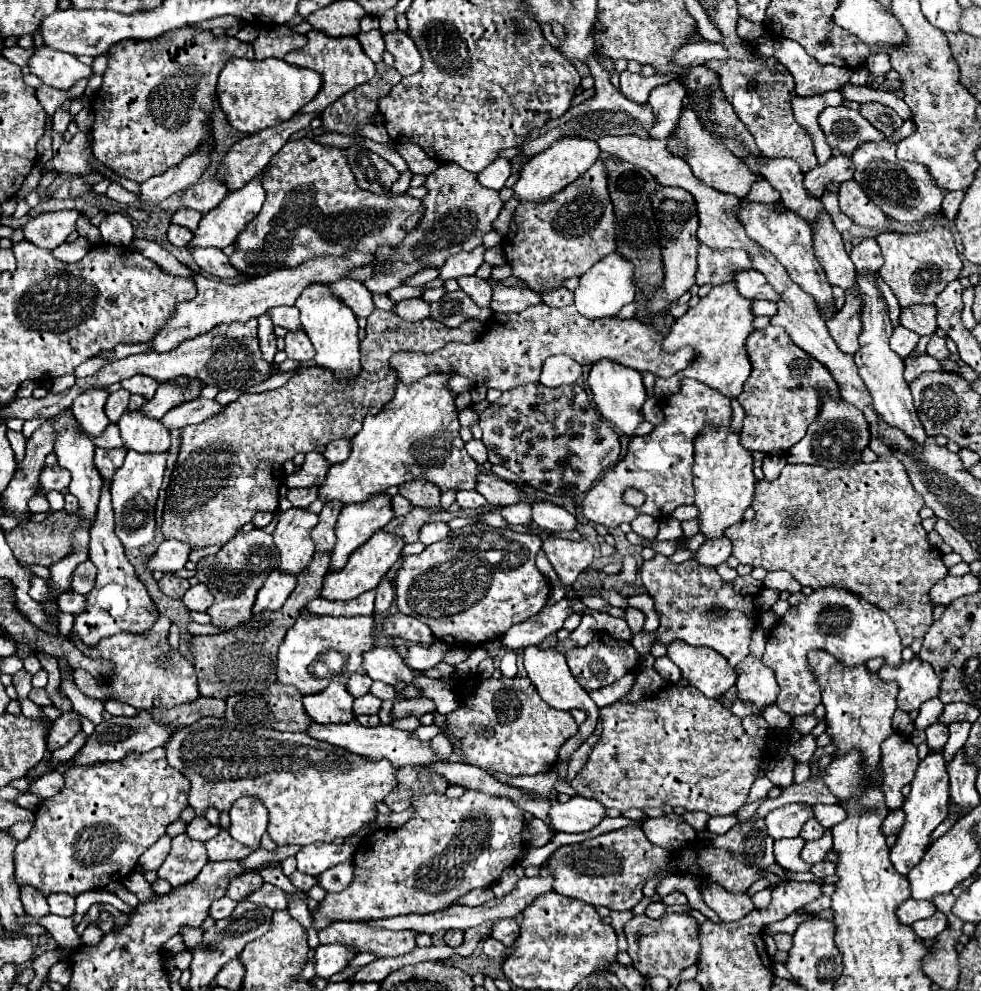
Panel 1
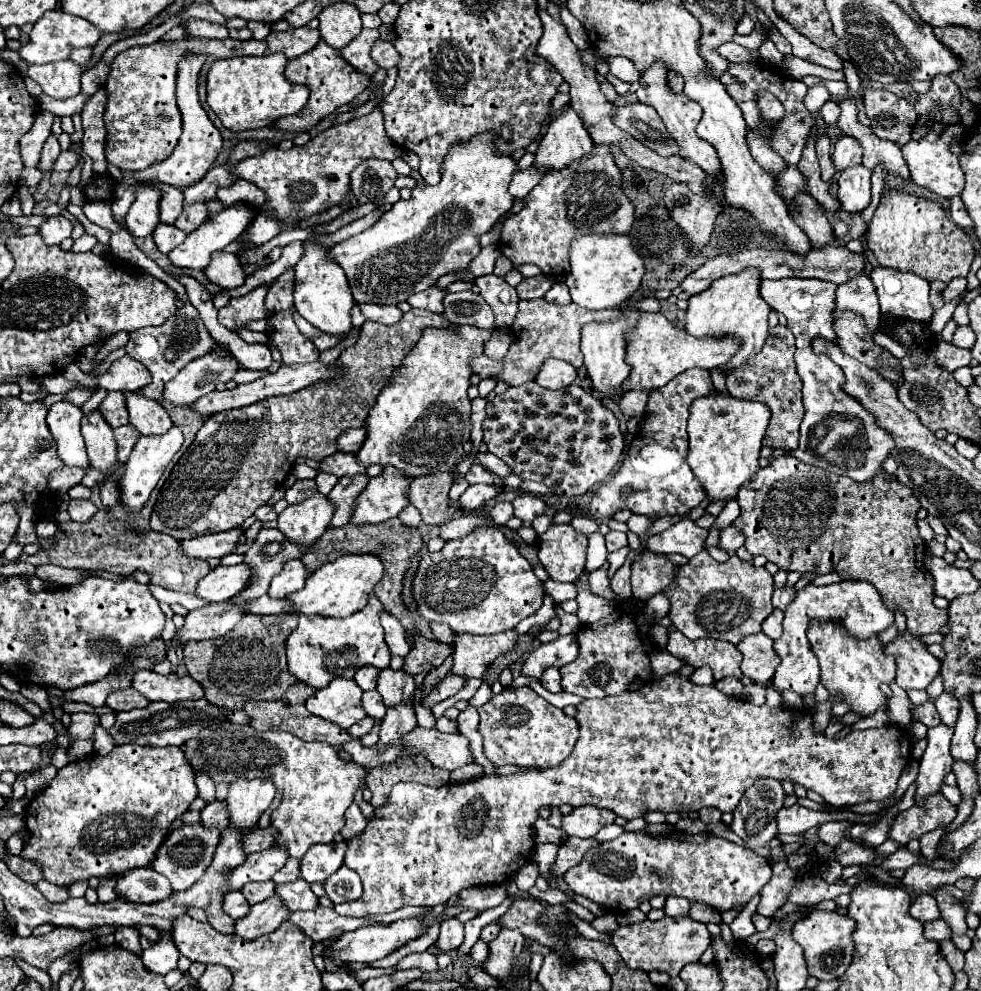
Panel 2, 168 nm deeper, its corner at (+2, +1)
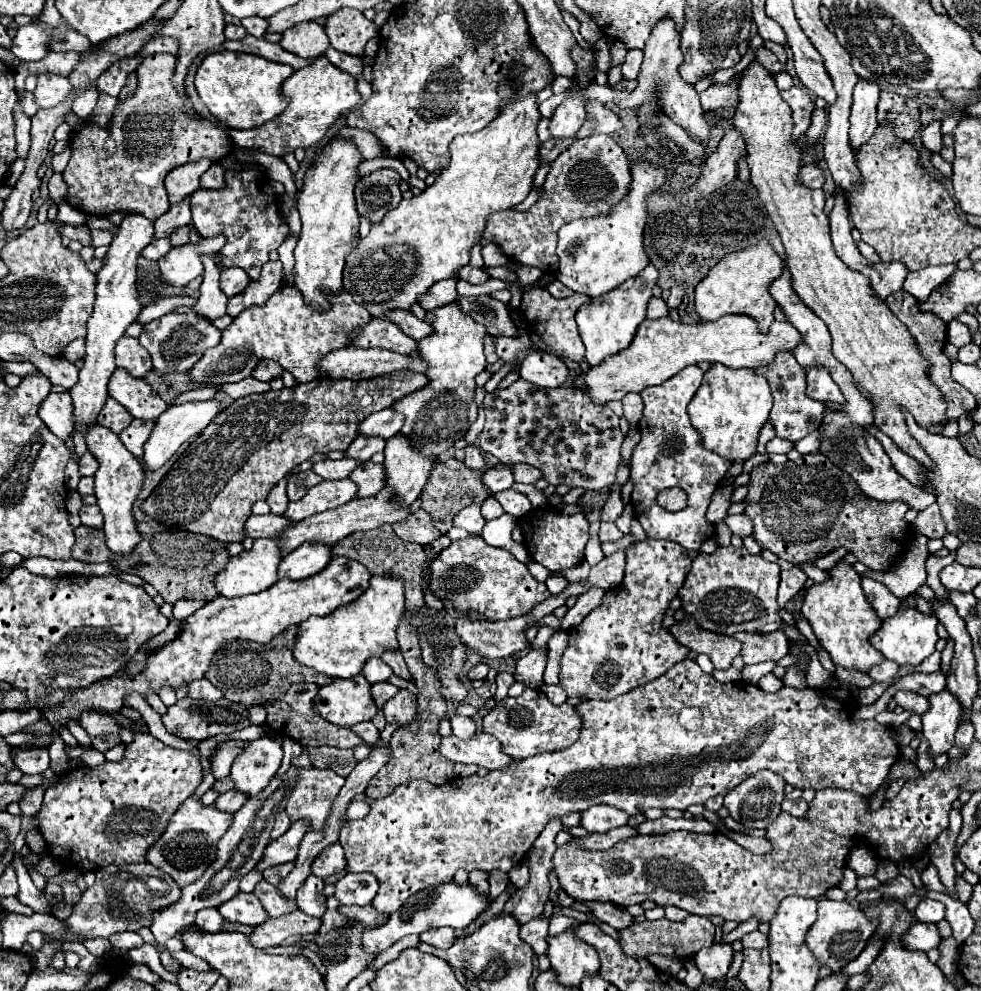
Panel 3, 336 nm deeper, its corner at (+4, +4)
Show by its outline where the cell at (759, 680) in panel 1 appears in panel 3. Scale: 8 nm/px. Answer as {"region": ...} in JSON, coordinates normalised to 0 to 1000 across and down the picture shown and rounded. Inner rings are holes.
{"region":[[[791,636],[785,640],[773,640],[773,638],[752,638],[748,642],[758,650],[756,664],[758,670],[775,670],[775,668],[795,668],[803,660],[803,644]]]}

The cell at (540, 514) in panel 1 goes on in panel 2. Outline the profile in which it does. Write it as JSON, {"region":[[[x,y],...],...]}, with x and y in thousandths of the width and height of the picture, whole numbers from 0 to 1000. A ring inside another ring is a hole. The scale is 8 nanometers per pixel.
{"region":[[[528,499],[524,506],[524,522],[532,524],[534,528],[540,528],[546,520],[552,520],[557,514],[557,508],[548,499]]]}

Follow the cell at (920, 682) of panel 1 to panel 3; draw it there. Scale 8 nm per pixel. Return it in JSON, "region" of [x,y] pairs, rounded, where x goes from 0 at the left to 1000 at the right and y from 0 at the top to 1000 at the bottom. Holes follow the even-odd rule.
{"region":[[[917,614],[907,626],[901,626],[895,638],[891,640],[889,650],[909,668],[915,672],[936,672],[942,664],[946,664],[954,654],[956,640],[954,640],[954,630],[956,624],[948,620],[940,620],[934,614]]]}

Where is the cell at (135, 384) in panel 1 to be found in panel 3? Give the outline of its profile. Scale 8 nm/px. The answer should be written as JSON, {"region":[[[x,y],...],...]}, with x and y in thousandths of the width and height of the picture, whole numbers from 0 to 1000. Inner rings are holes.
{"region":[[[124,339],[118,347],[118,371],[130,373],[137,381],[147,381],[155,371],[155,363],[139,341]]]}

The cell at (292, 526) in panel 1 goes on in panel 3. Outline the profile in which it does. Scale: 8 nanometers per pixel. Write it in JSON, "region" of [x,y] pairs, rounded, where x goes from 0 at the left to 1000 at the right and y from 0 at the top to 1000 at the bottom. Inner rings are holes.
{"region":[[[351,482],[351,484],[328,484],[324,490],[316,492],[316,496],[310,503],[296,507],[290,521],[294,525],[302,527],[302,525],[310,525],[312,521],[345,513],[345,511],[357,507],[363,501],[363,494],[365,492],[355,482]]]}

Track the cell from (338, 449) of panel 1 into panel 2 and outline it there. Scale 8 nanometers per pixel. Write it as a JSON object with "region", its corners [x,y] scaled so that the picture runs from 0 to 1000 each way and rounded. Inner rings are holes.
{"region":[[[371,431],[365,433],[355,433],[345,441],[345,453],[363,457],[367,453],[367,447],[371,447]]]}

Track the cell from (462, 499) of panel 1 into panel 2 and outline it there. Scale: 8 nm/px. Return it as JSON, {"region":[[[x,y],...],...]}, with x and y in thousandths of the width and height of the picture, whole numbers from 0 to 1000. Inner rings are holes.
{"region":[[[479,489],[469,502],[469,510],[471,514],[485,514],[489,508],[506,502],[508,497],[510,497],[510,491],[506,489]]]}

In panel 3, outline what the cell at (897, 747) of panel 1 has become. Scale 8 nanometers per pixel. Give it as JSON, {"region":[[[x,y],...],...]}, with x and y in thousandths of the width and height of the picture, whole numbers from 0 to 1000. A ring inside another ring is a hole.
{"region":[[[695,666],[691,670],[687,670],[679,680],[671,682],[669,686],[665,686],[663,690],[656,690],[654,694],[646,694],[626,706],[597,706],[591,708],[587,712],[589,723],[593,725],[593,735],[591,735],[591,743],[587,747],[587,751],[583,751],[577,757],[571,759],[559,759],[559,761],[546,761],[534,767],[526,767],[520,773],[512,775],[512,777],[502,777],[495,783],[475,783],[475,785],[463,785],[451,793],[442,793],[434,787],[418,787],[414,791],[404,793],[404,797],[391,805],[385,805],[377,811],[377,819],[369,825],[369,827],[355,827],[349,838],[347,838],[347,854],[353,860],[353,876],[355,880],[377,880],[385,886],[387,896],[385,902],[379,908],[379,916],[389,920],[389,922],[400,922],[404,920],[422,900],[434,898],[434,896],[444,896],[449,892],[461,890],[463,882],[471,876],[475,880],[481,878],[493,878],[493,880],[502,880],[502,878],[512,878],[518,880],[522,874],[530,872],[534,868],[534,864],[538,862],[538,858],[542,856],[544,848],[548,846],[548,842],[555,838],[557,829],[565,823],[575,823],[579,819],[595,819],[597,815],[606,813],[606,811],[620,811],[626,813],[630,817],[640,819],[642,823],[654,821],[661,815],[689,815],[689,817],[699,817],[705,811],[718,811],[722,805],[728,803],[738,803],[744,797],[748,797],[754,789],[758,789],[760,785],[765,785],[767,781],[771,781],[773,777],[787,777],[789,781],[797,783],[805,793],[822,797],[840,797],[840,795],[854,795],[854,797],[866,797],[873,799],[877,803],[887,803],[891,801],[899,789],[903,787],[903,779],[907,777],[907,773],[915,767],[917,763],[917,755],[913,751],[913,747],[909,745],[909,735],[895,731],[893,727],[869,727],[864,716],[862,716],[862,708],[848,704],[842,696],[830,696],[830,694],[822,694],[822,696],[811,696],[811,694],[803,694],[797,692],[793,698],[789,700],[781,700],[777,698],[773,692],[762,690],[760,694],[756,694],[750,688],[744,690],[734,690],[730,688],[724,680],[718,680],[714,676],[714,672],[707,666]]]}

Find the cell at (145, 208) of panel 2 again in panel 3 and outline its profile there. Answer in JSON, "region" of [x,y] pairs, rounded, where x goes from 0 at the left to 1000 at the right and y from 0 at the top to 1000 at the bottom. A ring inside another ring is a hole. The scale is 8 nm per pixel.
{"region":[[[130,216],[126,218],[112,252],[108,256],[108,266],[104,272],[100,272],[100,287],[98,287],[98,307],[96,315],[90,323],[90,339],[88,339],[88,359],[86,369],[82,371],[82,383],[71,394],[71,400],[75,404],[75,420],[77,430],[90,428],[90,432],[96,428],[104,408],[110,402],[108,387],[118,373],[116,369],[116,349],[126,339],[126,333],[139,323],[145,309],[139,301],[139,260],[141,256],[157,242],[157,226],[145,218],[145,216]]]}

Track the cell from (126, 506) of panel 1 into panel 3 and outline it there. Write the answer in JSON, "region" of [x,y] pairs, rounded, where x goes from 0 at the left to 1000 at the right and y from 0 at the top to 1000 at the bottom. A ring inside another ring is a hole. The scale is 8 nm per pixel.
{"region":[[[210,404],[210,406],[190,406],[183,410],[173,410],[165,420],[161,420],[157,434],[153,436],[149,448],[147,448],[147,472],[149,474],[161,474],[167,470],[167,466],[194,442],[194,440],[202,440],[202,436],[206,436],[206,432],[210,432],[210,428],[214,428],[214,424],[224,416],[224,410],[220,404]]]}

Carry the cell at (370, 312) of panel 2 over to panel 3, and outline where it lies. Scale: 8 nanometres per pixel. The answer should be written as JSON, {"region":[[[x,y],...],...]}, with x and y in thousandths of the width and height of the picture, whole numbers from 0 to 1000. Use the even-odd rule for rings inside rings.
{"region":[[[398,313],[393,319],[418,341],[430,343],[430,339],[438,339],[440,331],[432,323],[426,323],[418,313]]]}

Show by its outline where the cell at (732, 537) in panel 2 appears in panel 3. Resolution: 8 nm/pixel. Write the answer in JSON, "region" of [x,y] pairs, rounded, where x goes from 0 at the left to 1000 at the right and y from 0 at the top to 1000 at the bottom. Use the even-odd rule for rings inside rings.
{"region":[[[758,519],[742,521],[738,527],[742,529],[742,533],[746,535],[746,539],[748,539],[748,541],[760,543],[760,541],[765,541],[765,539],[767,539],[767,529],[765,529],[765,525],[760,525],[760,521],[758,521]]]}

